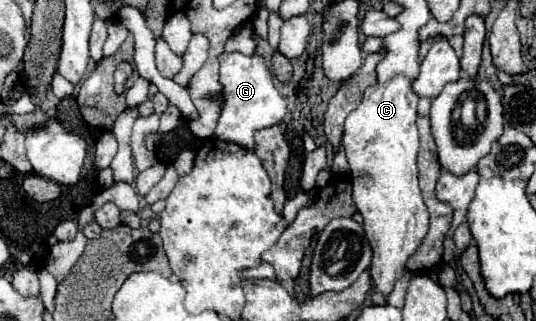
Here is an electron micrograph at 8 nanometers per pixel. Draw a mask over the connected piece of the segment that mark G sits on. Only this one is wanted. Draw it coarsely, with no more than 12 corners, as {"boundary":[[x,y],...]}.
{"boundary":[[221,53],[215,137],[253,149],[287,103],[261,55]]}

